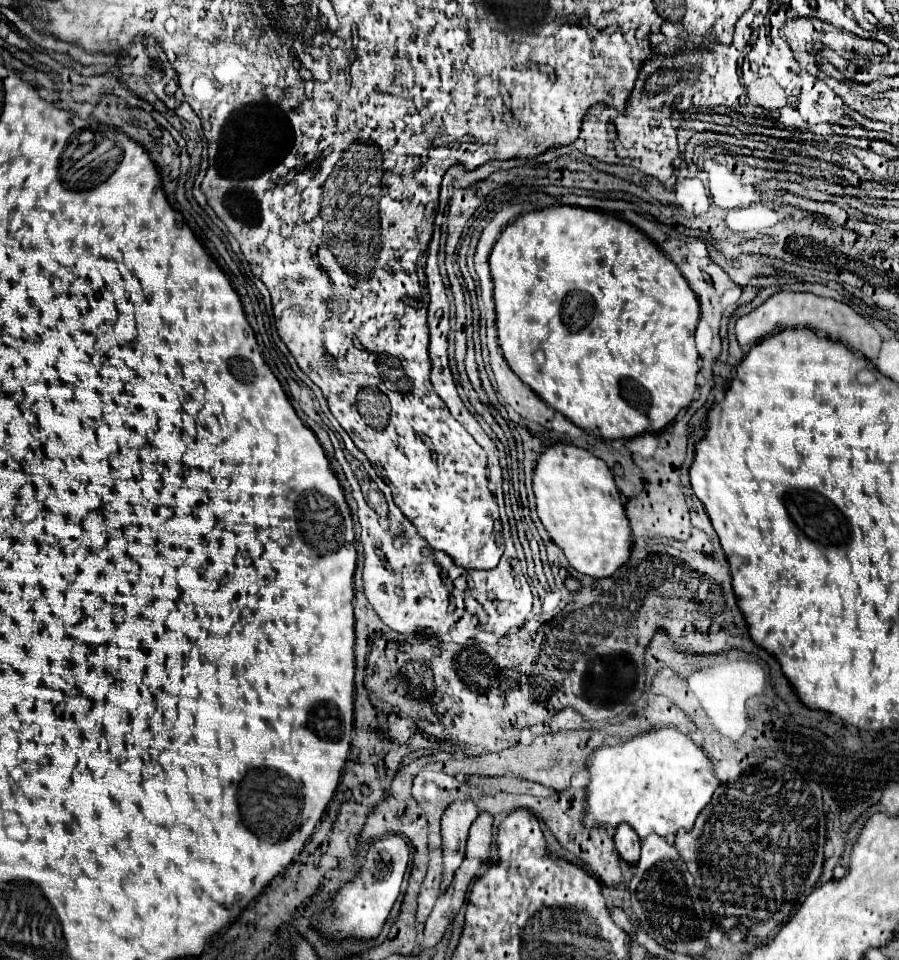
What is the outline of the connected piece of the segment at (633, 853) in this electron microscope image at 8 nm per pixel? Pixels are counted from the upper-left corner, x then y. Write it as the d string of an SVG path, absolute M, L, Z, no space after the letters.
M622 825L616 829L614 835L614 843L616 843L616 851L620 855L622 861L626 861L628 865L636 865L640 859L640 839L638 835L634 835L634 831L630 831L630 827Z

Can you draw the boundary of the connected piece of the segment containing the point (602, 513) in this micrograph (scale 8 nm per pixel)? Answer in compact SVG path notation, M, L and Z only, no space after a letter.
M568 443L548 447L534 469L534 495L544 529L578 573L606 579L628 563L632 531L620 491L602 459Z

